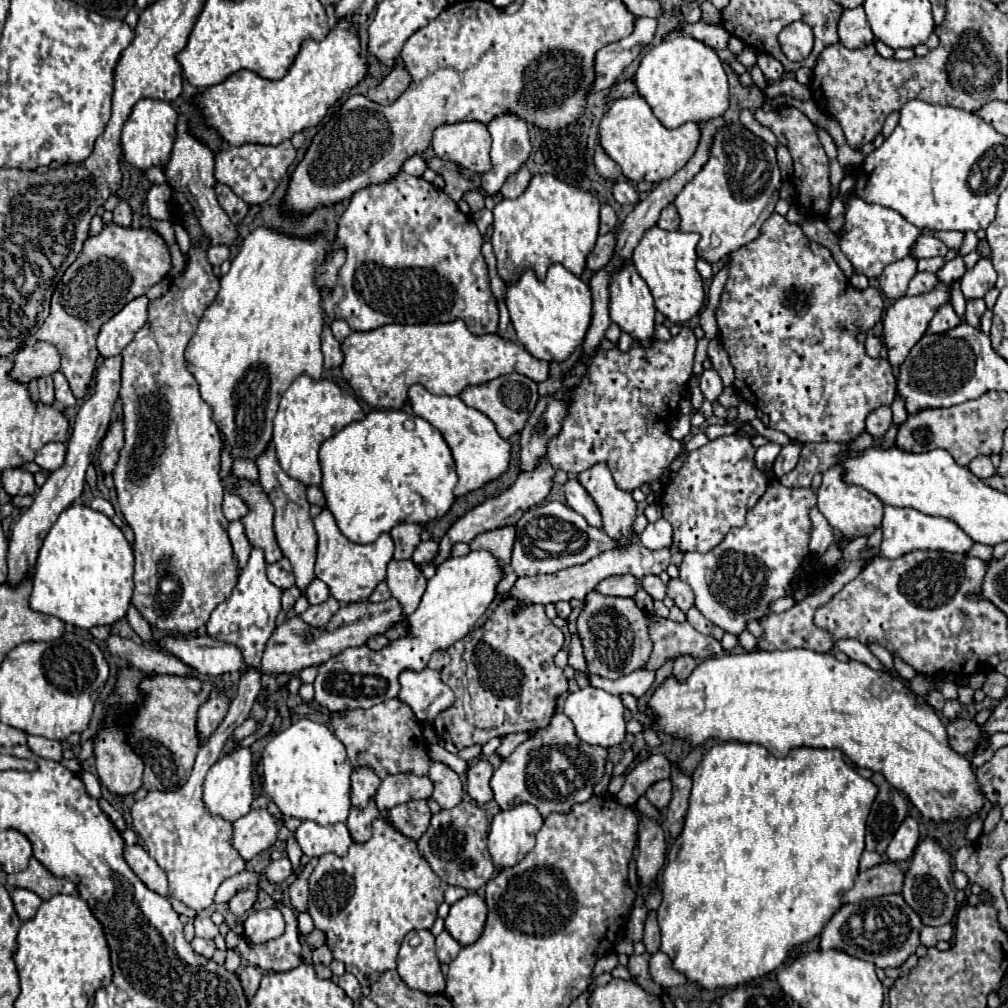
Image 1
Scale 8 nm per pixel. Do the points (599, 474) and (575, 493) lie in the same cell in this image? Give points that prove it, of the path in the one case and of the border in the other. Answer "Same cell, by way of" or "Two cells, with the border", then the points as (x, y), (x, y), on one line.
Two cells, with the border (576, 475), (579, 484), (587, 490), (589, 496), (593, 498), (595, 504), (599, 507), (604, 524), (603, 529)

